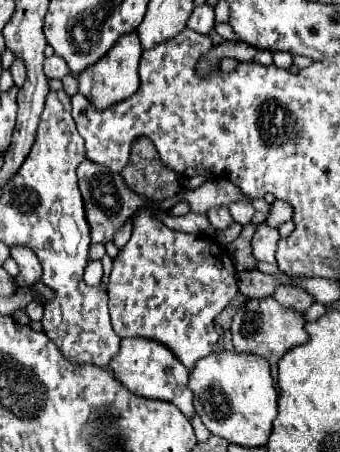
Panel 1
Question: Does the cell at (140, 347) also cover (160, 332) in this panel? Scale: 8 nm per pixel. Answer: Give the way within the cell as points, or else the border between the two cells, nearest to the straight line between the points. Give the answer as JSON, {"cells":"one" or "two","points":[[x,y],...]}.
{"cells":"two","points":[[122,339],[141,337],[159,342],[159,344],[170,348],[175,358],[190,373]]}

